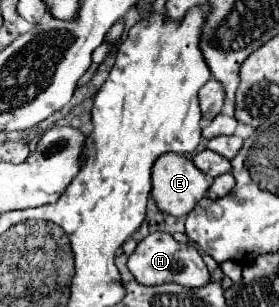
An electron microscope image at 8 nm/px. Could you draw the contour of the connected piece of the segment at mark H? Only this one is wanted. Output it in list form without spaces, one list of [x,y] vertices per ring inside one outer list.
[[[152,232],[148,234],[134,250],[134,254],[128,258],[128,270],[136,278],[138,284],[144,286],[160,286],[160,284],[180,284],[186,288],[202,288],[210,282],[210,272],[200,256],[200,252],[190,246],[176,242],[166,232]]]

